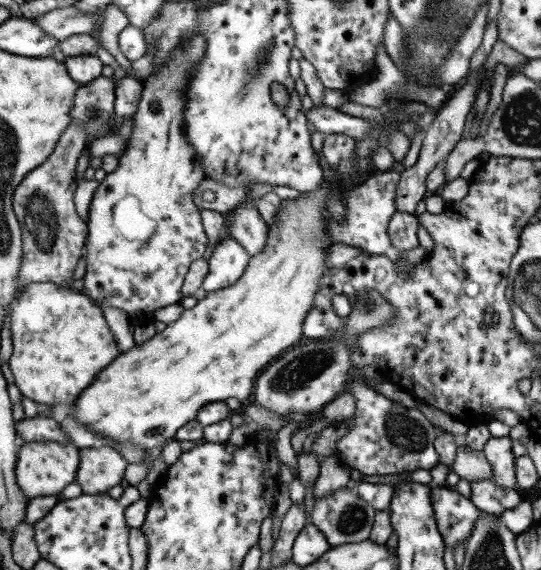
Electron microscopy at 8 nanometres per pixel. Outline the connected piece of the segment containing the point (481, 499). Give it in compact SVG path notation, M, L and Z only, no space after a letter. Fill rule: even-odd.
M480 479L470 481L471 493L468 499L479 511L485 513L501 514L511 507L517 507L521 502L520 497L513 490L504 490L491 481Z

